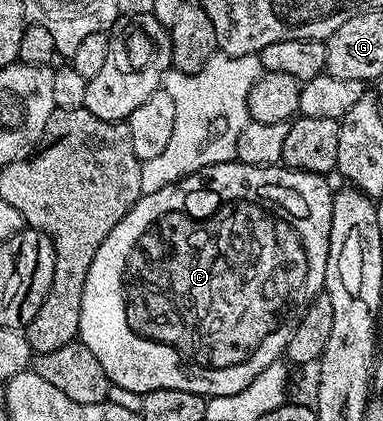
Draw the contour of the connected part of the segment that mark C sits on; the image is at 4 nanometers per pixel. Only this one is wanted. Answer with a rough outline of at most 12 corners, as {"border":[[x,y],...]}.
{"border":[[217,163],[143,195],[84,281],[111,384],[240,393],[303,260],[224,221],[285,165]]}

